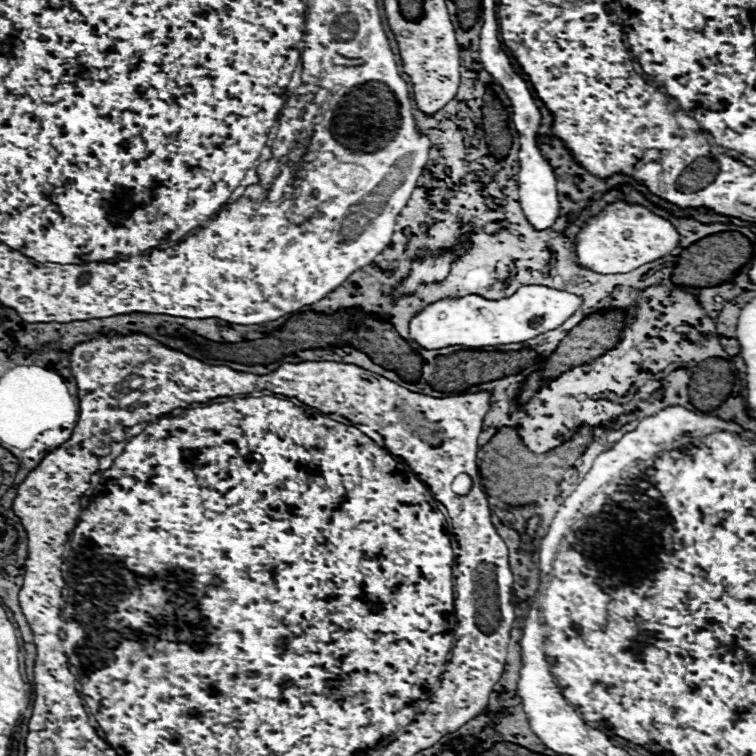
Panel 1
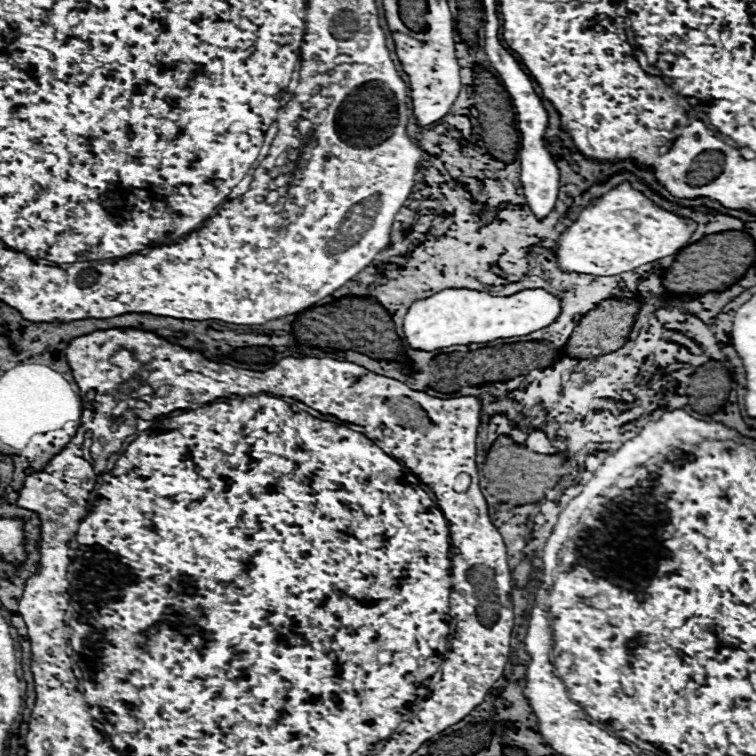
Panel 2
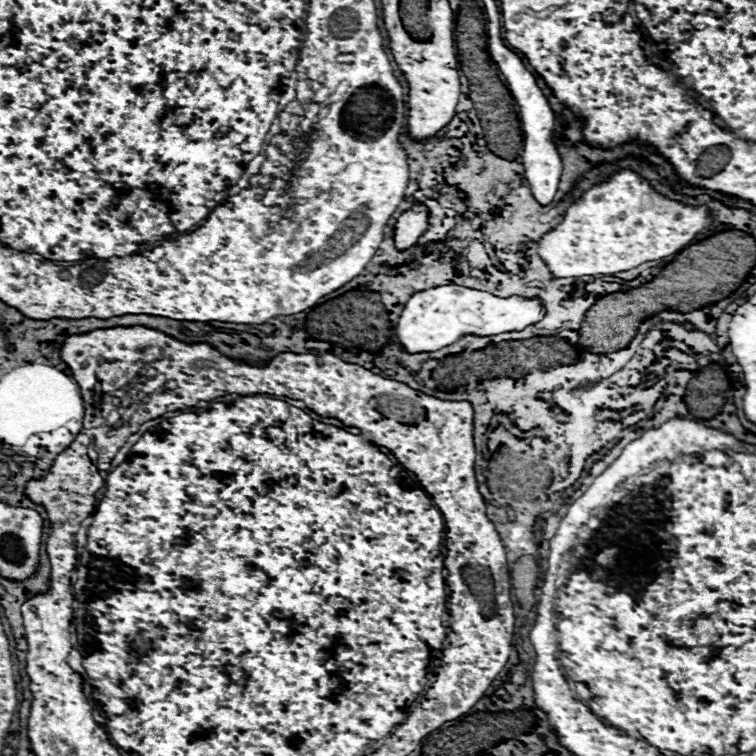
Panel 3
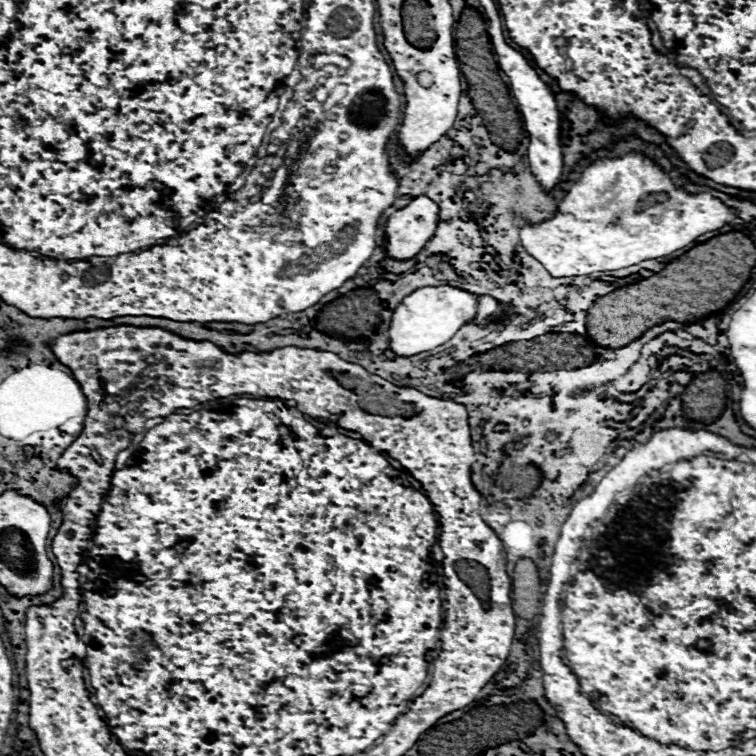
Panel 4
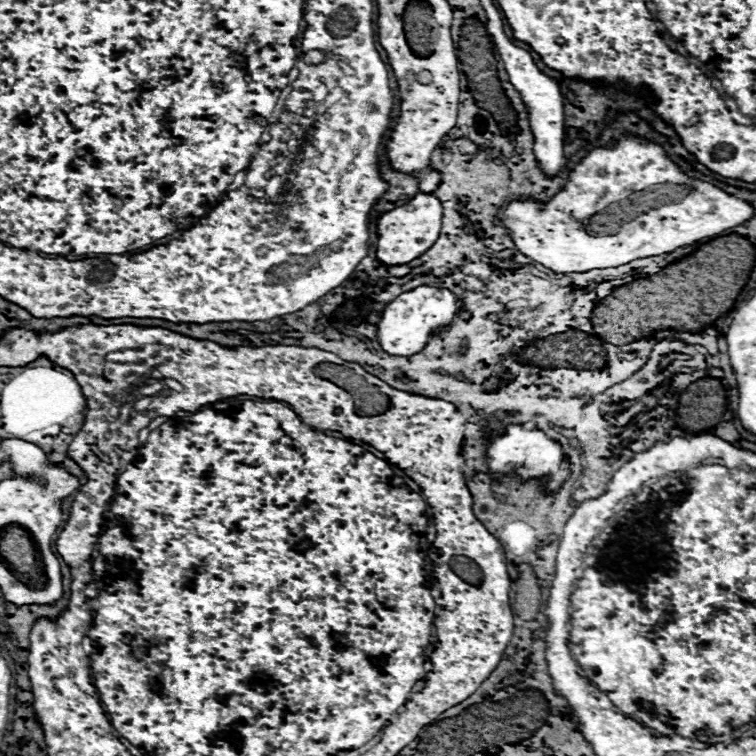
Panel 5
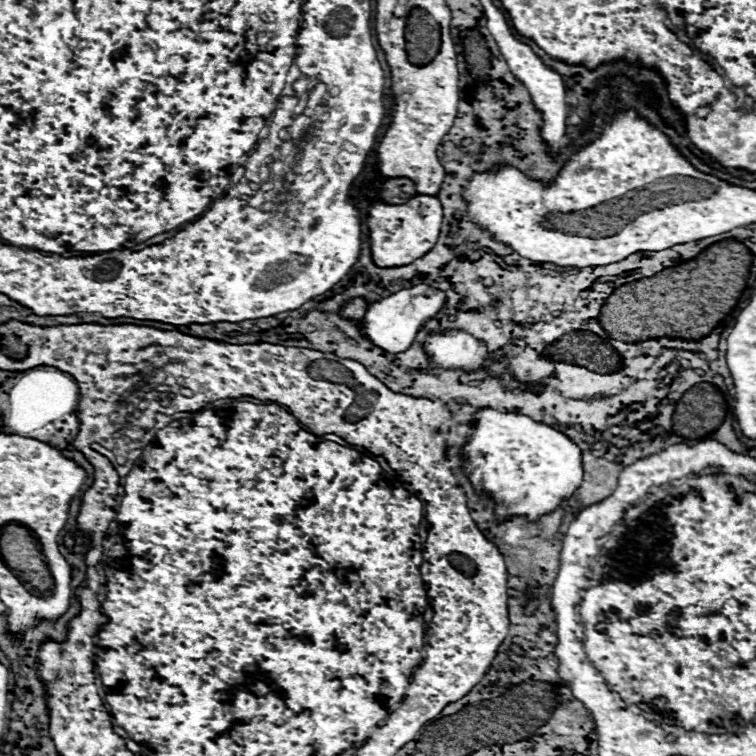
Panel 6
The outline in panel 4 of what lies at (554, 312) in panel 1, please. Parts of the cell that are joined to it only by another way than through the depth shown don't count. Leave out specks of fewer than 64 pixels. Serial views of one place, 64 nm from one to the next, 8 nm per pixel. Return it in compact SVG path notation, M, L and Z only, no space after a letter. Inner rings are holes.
M452 286L418 288L402 300L402 304L396 308L392 316L392 322L388 328L390 348L398 356L414 356L420 352L428 352L446 344L460 330L460 326L468 324L470 320L474 320L476 324L486 324L492 316L516 318L518 312L512 306L502 304L492 296L482 296L480 300L476 300L474 294Z

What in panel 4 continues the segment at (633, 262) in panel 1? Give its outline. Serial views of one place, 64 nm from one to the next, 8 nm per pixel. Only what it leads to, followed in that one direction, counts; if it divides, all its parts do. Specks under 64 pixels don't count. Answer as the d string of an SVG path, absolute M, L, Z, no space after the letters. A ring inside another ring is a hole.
M630 154L624 158L594 160L584 168L568 196L558 206L558 212L540 226L530 226L520 232L524 248L540 262L554 278L586 276L592 272L610 272L634 266L644 260L656 260L670 256L676 250L696 242L706 232L720 230L734 220L734 212L708 192L690 196L684 190L674 190L668 174L654 166L644 154Z

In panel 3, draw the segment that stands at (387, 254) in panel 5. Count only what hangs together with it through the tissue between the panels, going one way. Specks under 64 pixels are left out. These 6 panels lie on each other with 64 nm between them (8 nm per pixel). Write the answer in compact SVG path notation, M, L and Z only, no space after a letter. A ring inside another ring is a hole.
M416 202L408 212L404 212L394 226L394 240L396 246L400 250L406 250L410 246L414 246L420 238L420 234L424 234L424 230L428 228L429 209L422 203Z

